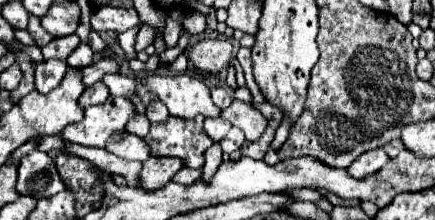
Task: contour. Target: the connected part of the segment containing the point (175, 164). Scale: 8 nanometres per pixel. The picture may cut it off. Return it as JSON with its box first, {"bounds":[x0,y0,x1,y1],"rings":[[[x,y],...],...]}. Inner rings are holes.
{"bounds":[141,156,183,190],"rings":[[[151,156],[145,160],[143,170],[141,170],[141,186],[145,190],[155,190],[163,188],[163,184],[171,182],[173,176],[183,168],[183,160],[179,158],[167,158],[167,156]]]}

